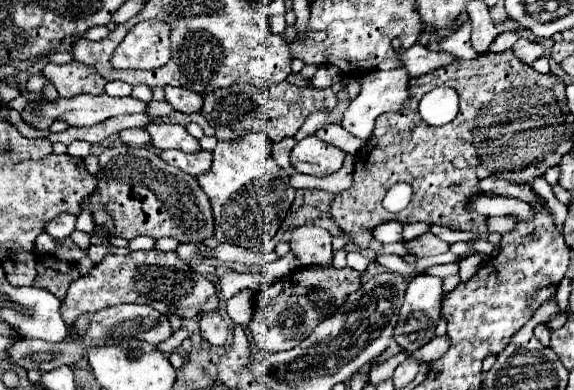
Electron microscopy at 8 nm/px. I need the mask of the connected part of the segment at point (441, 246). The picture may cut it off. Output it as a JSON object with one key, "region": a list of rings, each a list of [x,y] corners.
{"region":[[[424,232],[420,234],[418,238],[406,242],[406,250],[408,254],[414,254],[418,258],[424,258],[424,256],[436,256],[436,254],[442,254],[442,252],[448,252],[450,244],[442,242],[440,238],[436,238],[432,232]]]}

